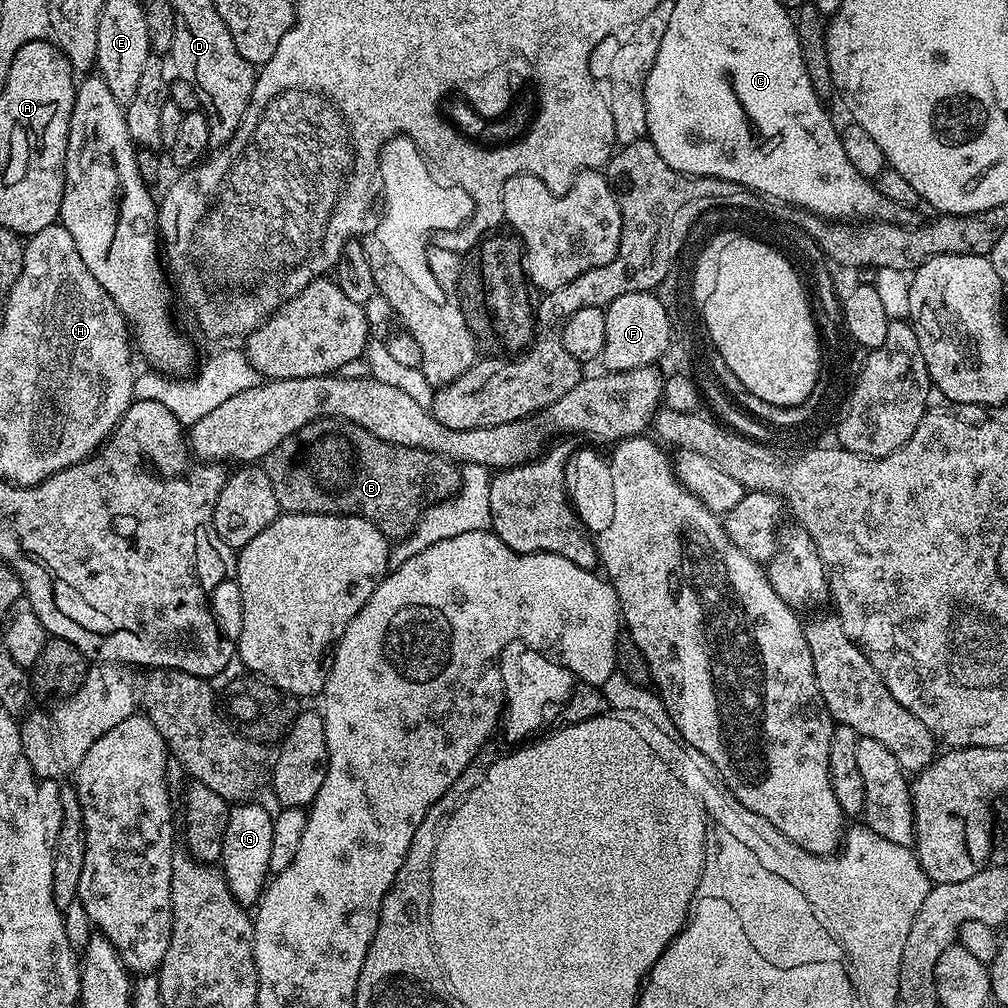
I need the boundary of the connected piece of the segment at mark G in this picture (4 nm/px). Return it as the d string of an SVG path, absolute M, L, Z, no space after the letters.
M240 802L228 812L226 834L223 835L223 854L220 869L235 900L245 908L255 905L264 891L269 875L271 843L274 830L273 813L257 802Z

